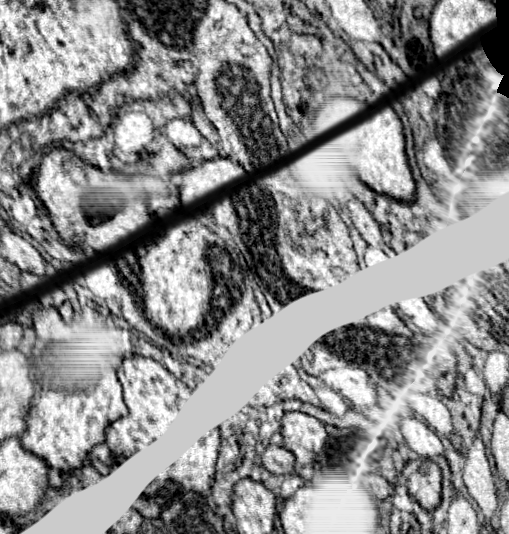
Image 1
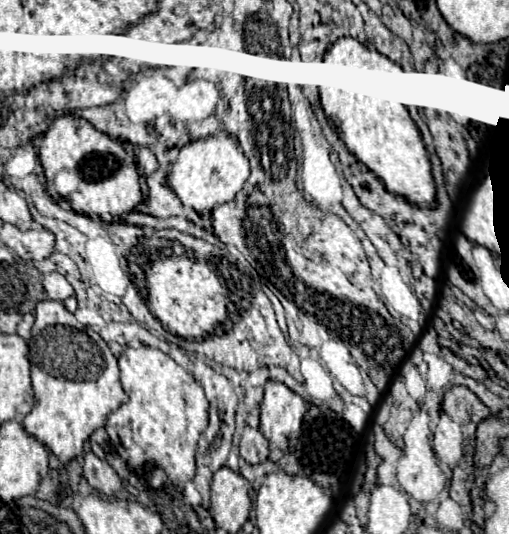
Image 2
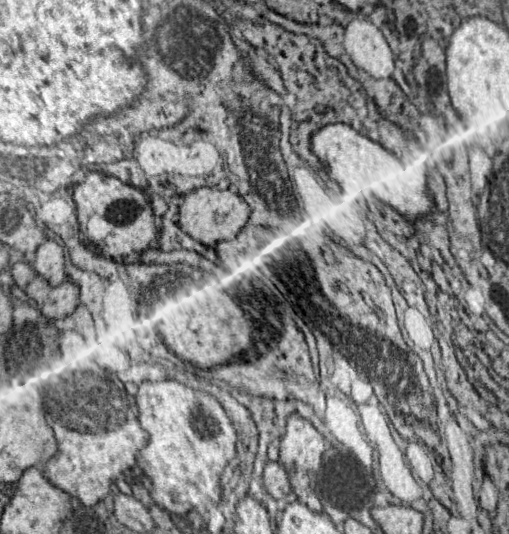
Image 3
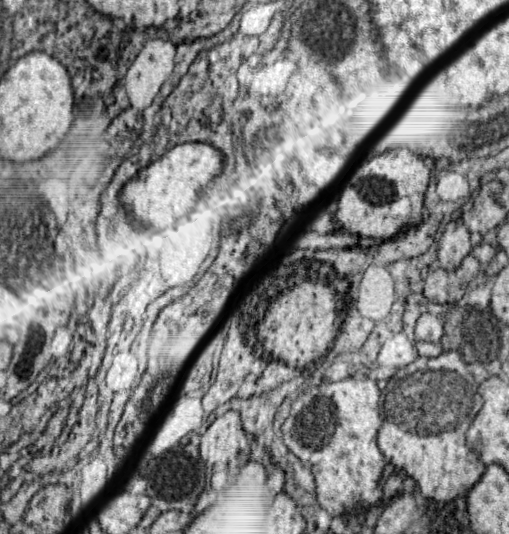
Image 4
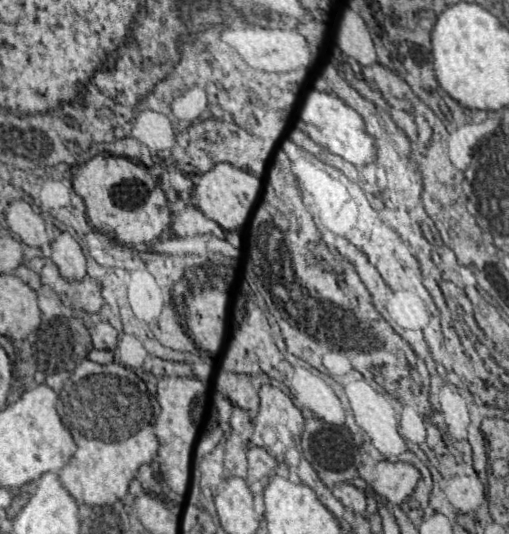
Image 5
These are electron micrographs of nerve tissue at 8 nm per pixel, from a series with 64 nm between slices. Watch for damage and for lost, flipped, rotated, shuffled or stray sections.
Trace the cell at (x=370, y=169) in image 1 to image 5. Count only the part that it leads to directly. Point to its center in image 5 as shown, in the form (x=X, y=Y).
(x=331, y=123)

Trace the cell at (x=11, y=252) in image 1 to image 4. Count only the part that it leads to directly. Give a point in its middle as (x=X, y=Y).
(x=455, y=244)

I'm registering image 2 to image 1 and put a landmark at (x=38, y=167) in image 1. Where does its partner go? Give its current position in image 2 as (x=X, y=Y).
(x=50, y=130)

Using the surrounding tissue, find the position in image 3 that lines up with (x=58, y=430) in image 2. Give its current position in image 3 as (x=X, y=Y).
(x=83, y=472)

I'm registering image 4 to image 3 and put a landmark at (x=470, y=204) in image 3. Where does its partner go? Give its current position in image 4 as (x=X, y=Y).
(x=66, y=222)

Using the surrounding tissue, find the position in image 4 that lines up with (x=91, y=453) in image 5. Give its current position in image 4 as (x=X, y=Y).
(x=452, y=450)

